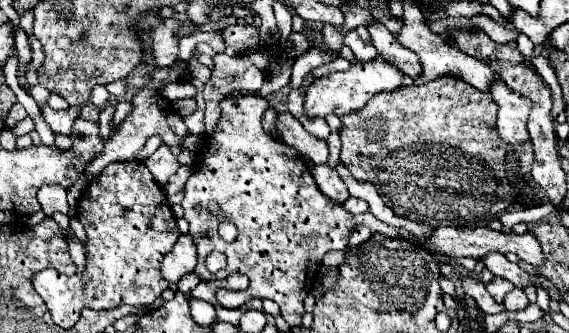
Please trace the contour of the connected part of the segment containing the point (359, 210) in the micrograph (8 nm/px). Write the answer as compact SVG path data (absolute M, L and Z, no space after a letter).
M349 198L345 204L343 204L343 208L347 210L347 212L351 212L351 214L363 214L363 212L367 212L369 210L369 204L365 202L365 200L359 200L359 198Z

